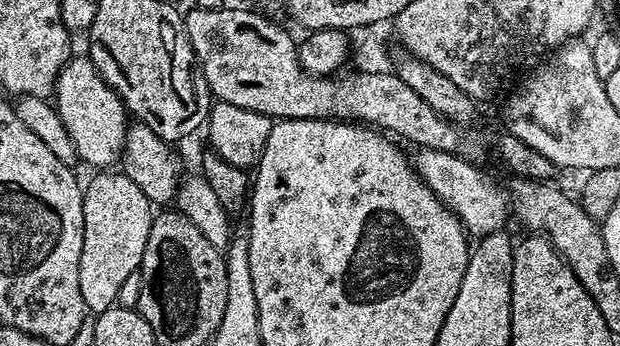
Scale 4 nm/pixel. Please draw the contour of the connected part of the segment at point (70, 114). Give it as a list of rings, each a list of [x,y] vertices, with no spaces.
[[[72,57],[58,76],[53,95],[55,107],[74,142],[76,157],[95,168],[109,168],[122,157],[129,115],[123,101],[96,72],[88,57]]]

